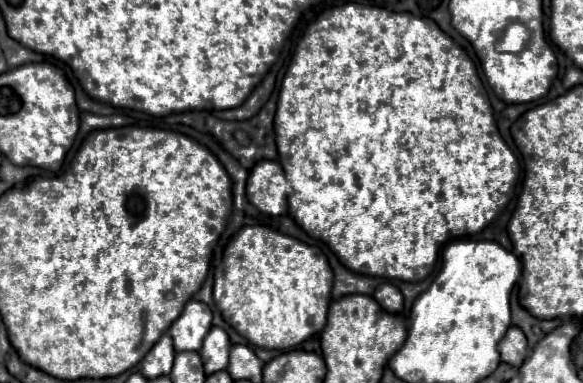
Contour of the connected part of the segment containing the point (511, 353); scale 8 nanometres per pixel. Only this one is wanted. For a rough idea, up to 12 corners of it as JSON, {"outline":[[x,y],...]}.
{"outline":[[509,327],[499,341],[501,361],[519,367],[527,355],[527,337]]}

